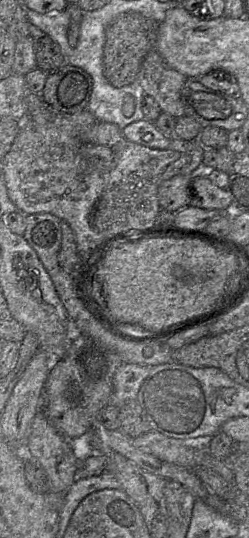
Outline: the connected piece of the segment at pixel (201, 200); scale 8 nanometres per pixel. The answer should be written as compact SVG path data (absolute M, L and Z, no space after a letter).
M205 173L192 176L192 189L189 206L205 210L226 210L231 205L231 196L227 189L213 184Z

